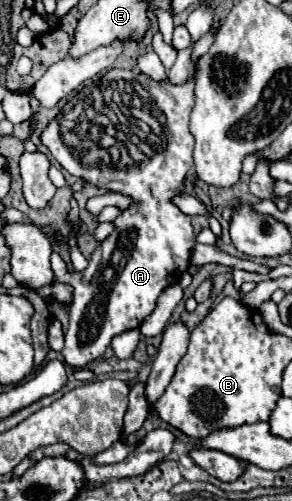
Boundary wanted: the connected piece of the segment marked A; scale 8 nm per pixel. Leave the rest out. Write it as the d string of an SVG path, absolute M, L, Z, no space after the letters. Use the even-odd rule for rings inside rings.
M110 69L102 79L90 83L78 95L74 95L42 133L42 143L50 149L50 153L66 171L70 171L80 179L86 179L90 185L126 193L136 199L136 205L124 209L120 217L114 221L116 231L110 237L106 237L100 243L100 247L92 253L88 267L80 273L72 271L72 277L66 277L66 283L74 287L74 303L70 307L72 317L68 331L64 335L66 345L62 355L66 365L74 369L84 369L88 367L88 363L102 357L104 351L110 347L112 337L124 333L126 329L140 327L140 323L154 311L158 295L168 285L180 281L180 275L188 269L190 251L196 243L194 227L190 223L190 217L184 215L176 205L172 205L170 199L182 191L186 173L192 167L194 137L188 129L188 119L190 111L194 109L194 77L196 73L186 83L174 85L170 81L158 83L144 73ZM116 133L118 139L126 145L116 145L116 141L114 145L110 143L112 137L116 137Z

